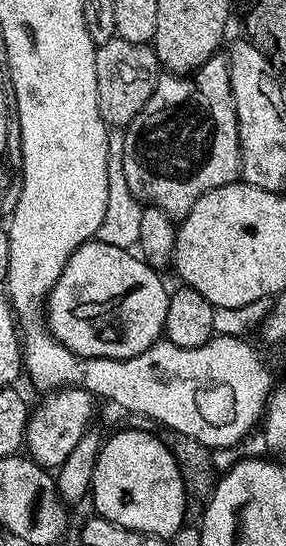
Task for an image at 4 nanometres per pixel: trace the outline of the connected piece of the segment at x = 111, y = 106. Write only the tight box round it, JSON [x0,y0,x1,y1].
[95,37,161,129]

